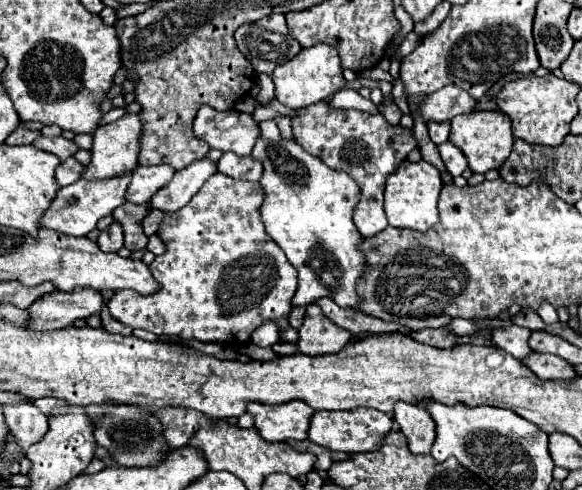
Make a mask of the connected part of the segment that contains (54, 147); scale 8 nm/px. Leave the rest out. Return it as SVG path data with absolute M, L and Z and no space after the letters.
M42 136L42 138L38 138L34 142L34 146L40 148L40 150L44 150L44 152L50 152L50 154L58 156L62 162L78 152L78 146L72 140L66 140L62 136L58 136L58 138L44 138Z

